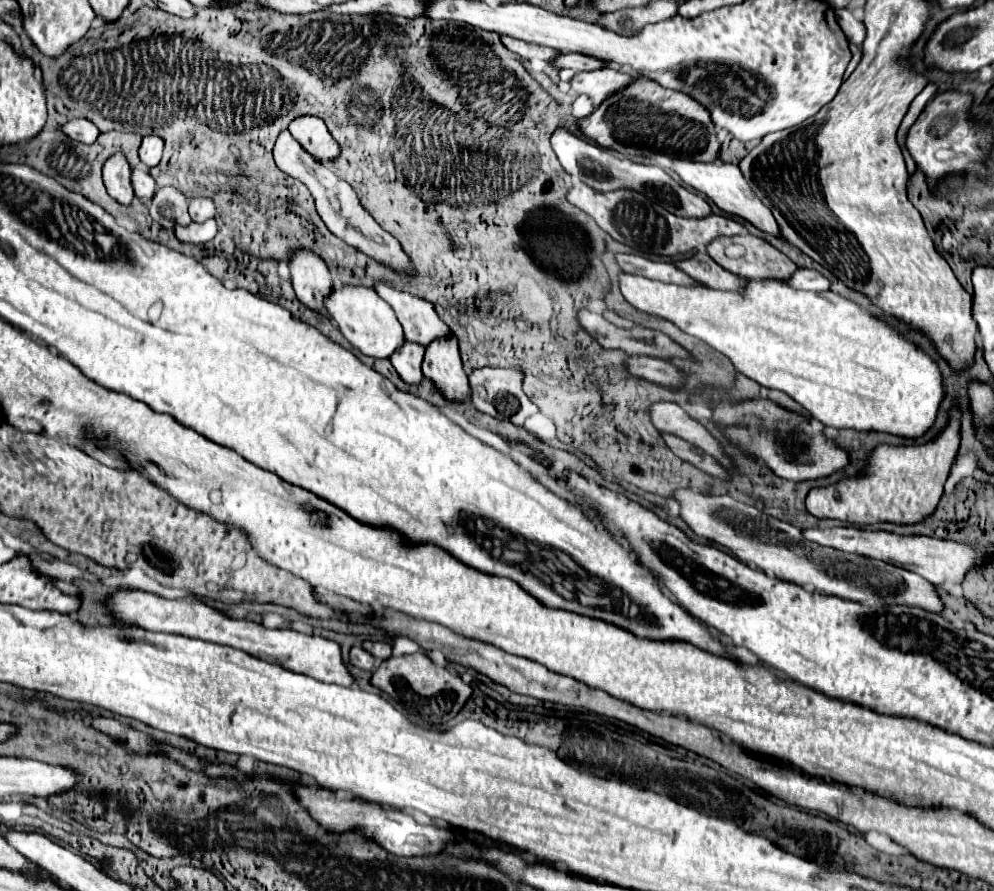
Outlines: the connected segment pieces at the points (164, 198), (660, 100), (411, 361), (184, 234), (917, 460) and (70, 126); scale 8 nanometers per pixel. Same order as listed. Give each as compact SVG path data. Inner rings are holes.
M170 185L156 189L150 203L150 215L154 221L158 221L162 227L168 227L168 229L172 229L174 225L186 225L192 221L188 215L188 201L184 193Z
M642 75L634 77L630 85L622 87L620 95L622 103L616 101L618 93L610 95L592 115L578 121L578 127L586 137L620 157L664 153L690 161L716 159L720 145L716 141L710 111L706 111L706 107L702 107L702 103L698 103L694 97L682 91L670 91L660 83L652 83L652 79L644 79Z
M404 339L404 343L392 353L390 361L406 383L418 383L422 379L422 369L420 369L422 357L424 357L422 345Z
M212 217L212 219L204 221L204 223L194 223L192 221L190 225L176 227L174 231L176 231L176 237L180 241L184 241L184 243L196 243L198 245L198 243L206 243L206 241L214 239L214 235L218 233L218 223Z
M960 401L948 411L946 429L922 445L878 445L868 455L864 473L844 477L830 487L814 487L806 497L806 507L816 517L830 517L850 521L856 525L890 523L918 523L930 515L942 497L950 465L960 445Z
M72 119L72 121L68 121L68 123L62 127L62 131L64 131L70 139L82 141L82 143L94 143L94 141L98 139L98 135L100 135L98 127L96 127L90 119Z

